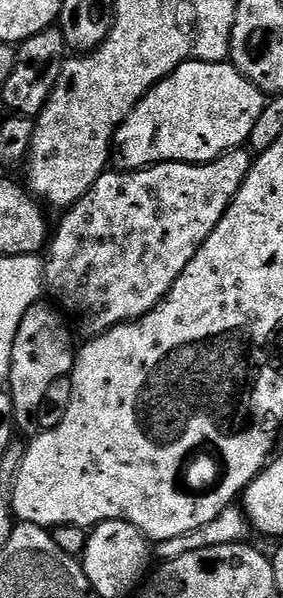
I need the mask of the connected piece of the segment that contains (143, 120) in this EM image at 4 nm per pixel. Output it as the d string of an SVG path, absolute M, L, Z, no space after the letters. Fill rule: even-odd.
M190 59L179 65L174 73L158 81L127 115L115 134L115 153L126 161L130 170L159 161L214 161L230 149L240 149L248 142L251 131L265 109L267 97L263 90L241 71L236 64L225 61Z

